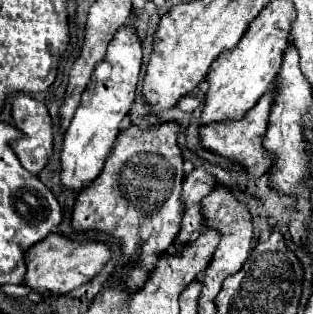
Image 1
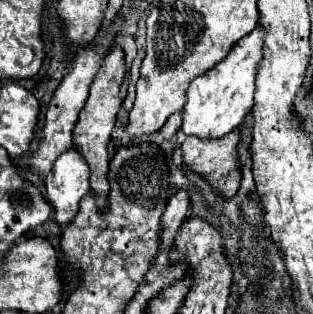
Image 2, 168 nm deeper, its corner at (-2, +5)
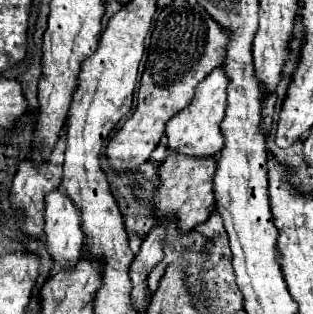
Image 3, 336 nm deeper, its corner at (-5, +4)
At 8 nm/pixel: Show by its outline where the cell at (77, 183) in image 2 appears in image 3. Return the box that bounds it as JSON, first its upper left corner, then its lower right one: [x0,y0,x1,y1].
[46,189,84,267]

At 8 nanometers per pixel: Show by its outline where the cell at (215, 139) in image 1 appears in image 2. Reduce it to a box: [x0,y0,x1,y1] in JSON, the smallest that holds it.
[181,130,241,200]

